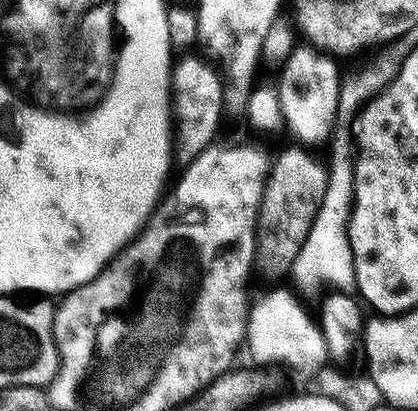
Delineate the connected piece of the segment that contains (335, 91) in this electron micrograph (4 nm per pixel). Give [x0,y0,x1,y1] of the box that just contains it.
[276,44,341,147]

